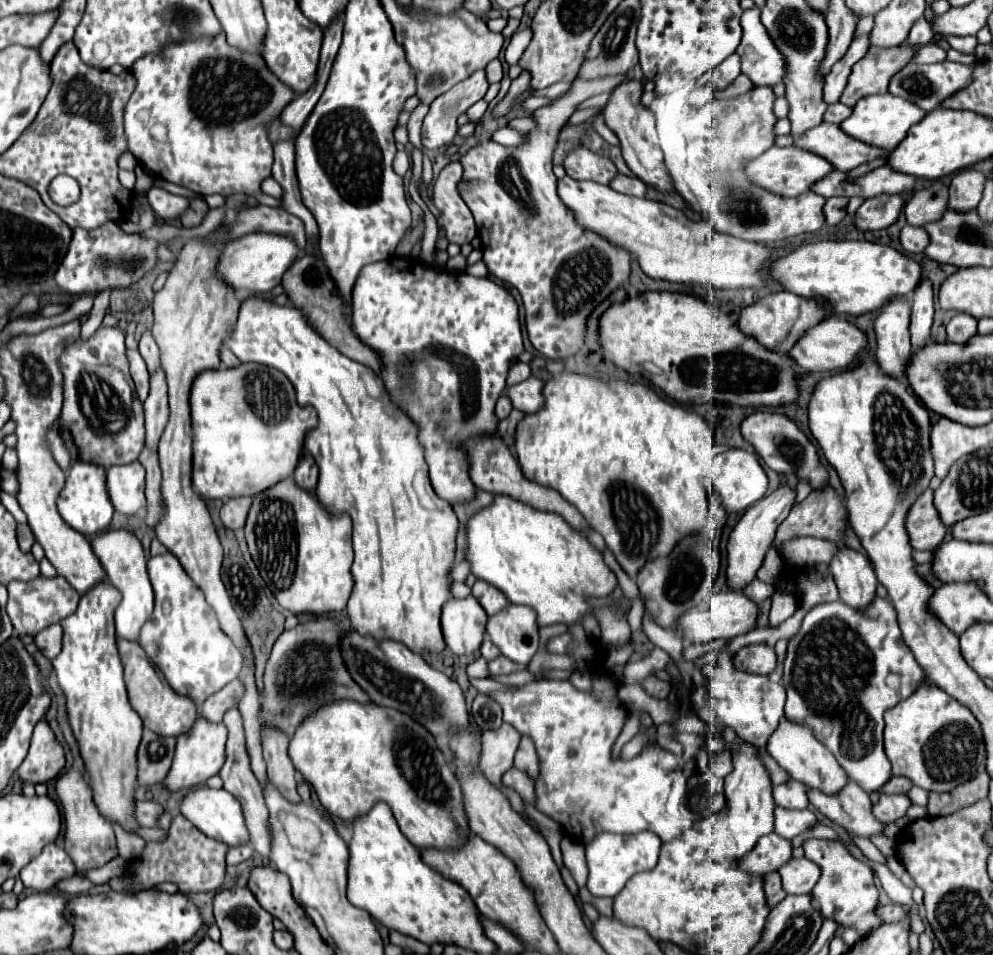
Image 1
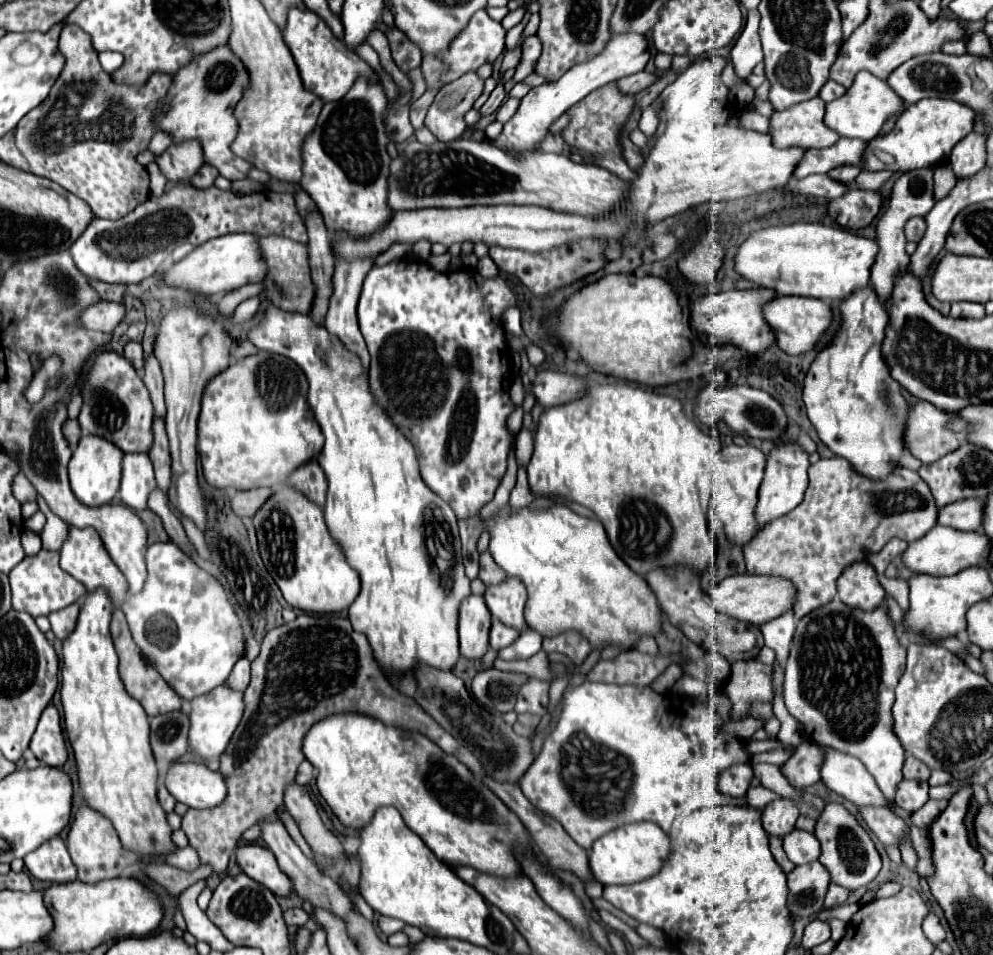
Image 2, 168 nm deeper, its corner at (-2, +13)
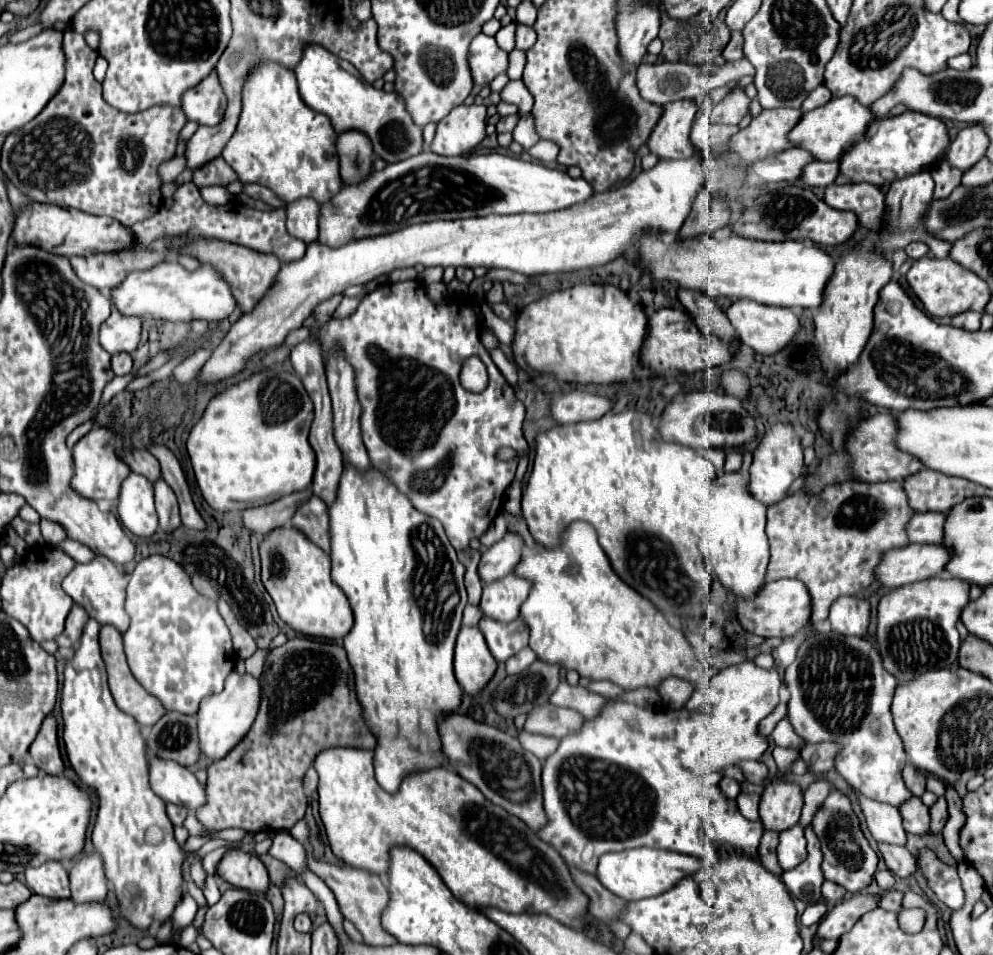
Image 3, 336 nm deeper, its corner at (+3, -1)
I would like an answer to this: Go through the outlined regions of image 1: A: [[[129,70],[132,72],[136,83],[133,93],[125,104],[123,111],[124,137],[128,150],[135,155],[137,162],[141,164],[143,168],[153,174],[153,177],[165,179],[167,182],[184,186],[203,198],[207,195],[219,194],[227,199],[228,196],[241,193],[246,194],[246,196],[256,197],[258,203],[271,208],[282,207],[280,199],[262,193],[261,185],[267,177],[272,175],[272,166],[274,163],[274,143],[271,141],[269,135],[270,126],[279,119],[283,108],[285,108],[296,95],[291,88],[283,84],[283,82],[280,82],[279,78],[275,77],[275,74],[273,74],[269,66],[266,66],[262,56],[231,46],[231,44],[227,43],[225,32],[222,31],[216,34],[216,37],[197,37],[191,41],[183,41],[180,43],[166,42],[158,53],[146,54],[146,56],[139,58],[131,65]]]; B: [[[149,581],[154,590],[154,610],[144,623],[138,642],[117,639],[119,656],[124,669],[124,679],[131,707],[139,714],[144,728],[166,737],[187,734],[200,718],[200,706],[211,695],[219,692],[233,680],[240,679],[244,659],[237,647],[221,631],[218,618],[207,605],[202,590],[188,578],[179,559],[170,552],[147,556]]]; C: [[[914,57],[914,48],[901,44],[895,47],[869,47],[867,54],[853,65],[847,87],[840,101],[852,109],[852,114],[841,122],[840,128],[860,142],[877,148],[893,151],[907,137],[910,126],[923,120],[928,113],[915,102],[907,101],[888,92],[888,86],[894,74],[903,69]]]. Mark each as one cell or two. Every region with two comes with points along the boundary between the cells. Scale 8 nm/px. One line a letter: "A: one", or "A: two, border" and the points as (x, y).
A: one
B: two, border (138, 642), (145, 654), (160, 669), (168, 682), (181, 694), (190, 697), (198, 710)
C: two, border (887, 91), (881, 94), (871, 94), (862, 97), (852, 109)

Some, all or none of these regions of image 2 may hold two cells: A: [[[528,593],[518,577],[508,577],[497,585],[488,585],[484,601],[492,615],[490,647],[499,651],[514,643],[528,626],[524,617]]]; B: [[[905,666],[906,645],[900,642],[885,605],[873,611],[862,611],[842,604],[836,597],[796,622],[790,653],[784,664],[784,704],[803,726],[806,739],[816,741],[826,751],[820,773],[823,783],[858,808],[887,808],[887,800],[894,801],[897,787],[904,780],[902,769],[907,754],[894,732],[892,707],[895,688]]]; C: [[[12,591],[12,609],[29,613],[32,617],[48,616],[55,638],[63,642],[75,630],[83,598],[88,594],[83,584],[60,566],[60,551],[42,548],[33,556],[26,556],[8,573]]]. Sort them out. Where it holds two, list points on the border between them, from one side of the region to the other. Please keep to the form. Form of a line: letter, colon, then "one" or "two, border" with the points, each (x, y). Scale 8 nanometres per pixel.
A: two, border (492, 618), (496, 617), (502, 623), (520, 632)
B: two, border (824, 748), (828, 746), (854, 756), (865, 767), (874, 779), (876, 786), (888, 799)
C: two, border (80, 601), (72, 602), (47, 615)

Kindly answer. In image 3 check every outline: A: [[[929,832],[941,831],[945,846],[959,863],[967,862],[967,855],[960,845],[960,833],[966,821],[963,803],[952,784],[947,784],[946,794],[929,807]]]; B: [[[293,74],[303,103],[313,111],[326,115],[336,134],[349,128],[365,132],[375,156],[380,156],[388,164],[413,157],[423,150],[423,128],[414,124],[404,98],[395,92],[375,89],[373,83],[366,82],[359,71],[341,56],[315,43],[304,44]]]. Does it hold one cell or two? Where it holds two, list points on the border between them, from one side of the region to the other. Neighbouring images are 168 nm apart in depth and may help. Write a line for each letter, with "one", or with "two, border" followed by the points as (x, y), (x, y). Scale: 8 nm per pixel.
A: two, border (945, 796), (948, 816), (941, 831)
B: one

